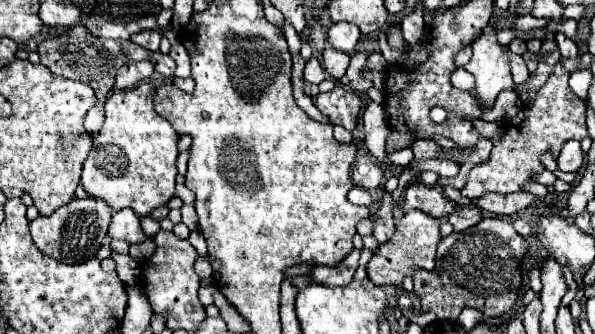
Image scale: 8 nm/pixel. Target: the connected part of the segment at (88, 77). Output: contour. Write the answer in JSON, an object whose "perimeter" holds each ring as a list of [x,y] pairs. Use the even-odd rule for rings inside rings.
{"perimeter":[[[76,25],[74,29],[68,29],[64,31],[62,35],[56,35],[56,37],[48,37],[46,41],[42,41],[38,45],[38,53],[40,53],[40,63],[44,67],[48,67],[54,75],[58,77],[64,77],[64,79],[76,79],[76,81],[82,81],[86,85],[90,85],[96,93],[96,105],[86,113],[84,117],[84,129],[90,133],[90,135],[96,135],[104,123],[104,101],[108,97],[108,93],[112,91],[114,87],[114,75],[116,75],[116,69],[120,69],[124,63],[128,61],[142,61],[142,59],[148,59],[158,73],[162,73],[164,77],[172,77],[174,73],[174,67],[176,63],[172,61],[170,55],[164,55],[160,51],[146,51],[144,47],[132,43],[132,41],[114,41],[114,39],[100,39],[100,37],[94,37],[86,27],[82,25]]]}

